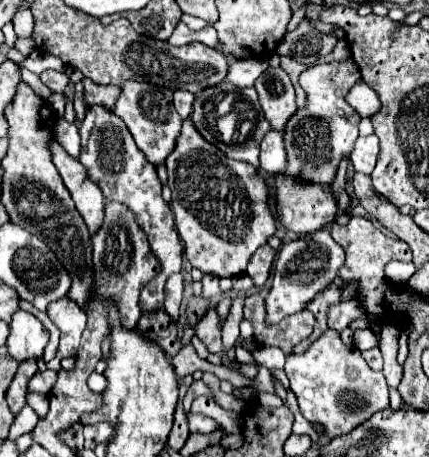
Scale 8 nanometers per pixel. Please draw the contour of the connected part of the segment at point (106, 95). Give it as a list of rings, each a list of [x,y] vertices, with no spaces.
[[[76,69],[73,70],[70,79],[73,79],[73,76],[81,76],[79,81],[82,81],[84,86],[84,103],[86,107],[92,107],[92,105],[104,105],[108,109],[114,107],[116,99],[118,99],[118,93],[120,93],[119,86],[102,86],[97,85],[91,79],[84,77],[82,73]]]

